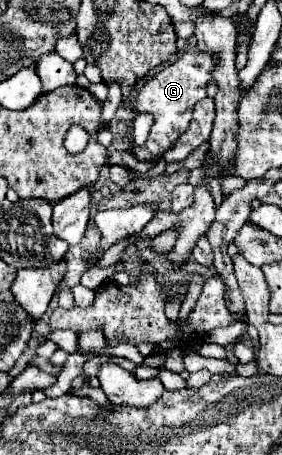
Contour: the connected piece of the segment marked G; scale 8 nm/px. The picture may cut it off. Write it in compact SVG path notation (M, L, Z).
M187 50L181 54L181 58L163 68L157 76L153 76L137 94L135 102L133 102L133 110L139 112L151 112L155 116L155 124L151 126L149 138L143 146L133 146L133 156L137 160L151 160L151 158L161 158L169 148L173 148L175 140L179 138L181 132L187 130L189 122L191 122L191 112L195 102L203 100L205 94L205 86L211 82L211 70L213 70L215 58L201 52L201 50Z

